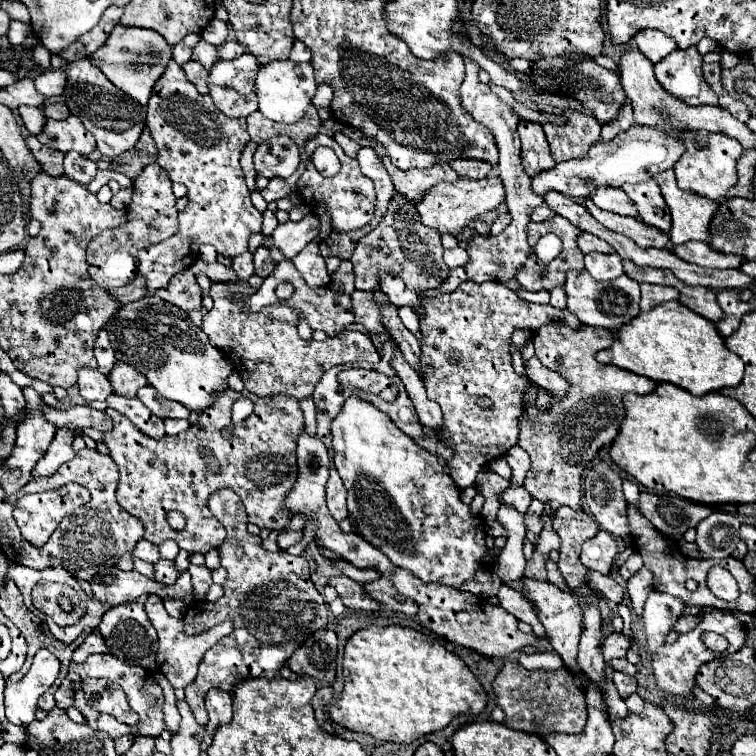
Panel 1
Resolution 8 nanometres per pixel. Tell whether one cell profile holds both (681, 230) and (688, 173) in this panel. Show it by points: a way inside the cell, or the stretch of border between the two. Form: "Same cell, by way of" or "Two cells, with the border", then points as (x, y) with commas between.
Two cells, with the border (674, 169), (679, 188), (687, 189), (689, 192), (699, 193), (701, 196), (705, 196), (705, 198), (714, 200), (718, 203)

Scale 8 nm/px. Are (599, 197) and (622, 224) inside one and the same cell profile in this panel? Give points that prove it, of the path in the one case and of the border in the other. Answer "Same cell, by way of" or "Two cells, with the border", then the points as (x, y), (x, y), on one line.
Two cells, with the border (591, 197), (591, 200), (603, 210), (616, 212), (617, 214), (642, 221)

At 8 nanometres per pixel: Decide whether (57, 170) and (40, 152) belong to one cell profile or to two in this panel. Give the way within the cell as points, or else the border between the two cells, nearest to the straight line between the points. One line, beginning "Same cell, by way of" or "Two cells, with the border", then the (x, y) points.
Same cell, by way of (49, 162)

